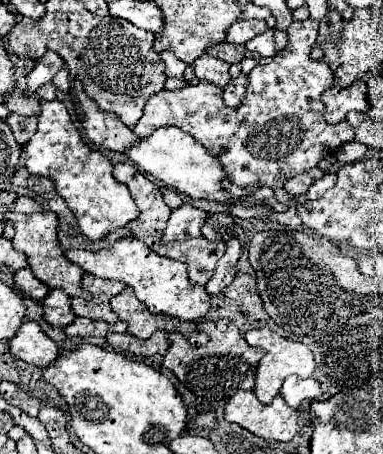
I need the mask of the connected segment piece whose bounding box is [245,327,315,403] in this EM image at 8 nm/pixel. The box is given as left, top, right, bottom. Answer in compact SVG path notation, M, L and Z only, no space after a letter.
M269 327L263 329L251 329L249 333L245 333L245 339L249 345L255 347L265 347L265 357L259 361L257 371L255 371L255 387L253 393L257 395L257 399L261 403L269 403L281 389L281 383L289 377L289 375L297 375L297 377L309 377L315 369L315 361L313 361L313 353L307 345L303 343L295 343L289 339L279 337L275 331L271 331Z

